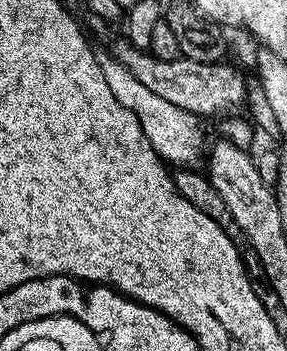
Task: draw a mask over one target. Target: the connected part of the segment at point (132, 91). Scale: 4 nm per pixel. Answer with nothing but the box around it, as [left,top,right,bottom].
[97,53,206,166]

